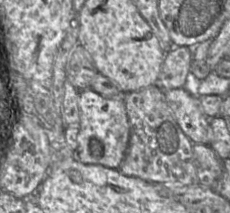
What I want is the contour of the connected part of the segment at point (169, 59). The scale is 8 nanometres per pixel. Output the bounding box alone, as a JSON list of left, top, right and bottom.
[157,46,192,90]

